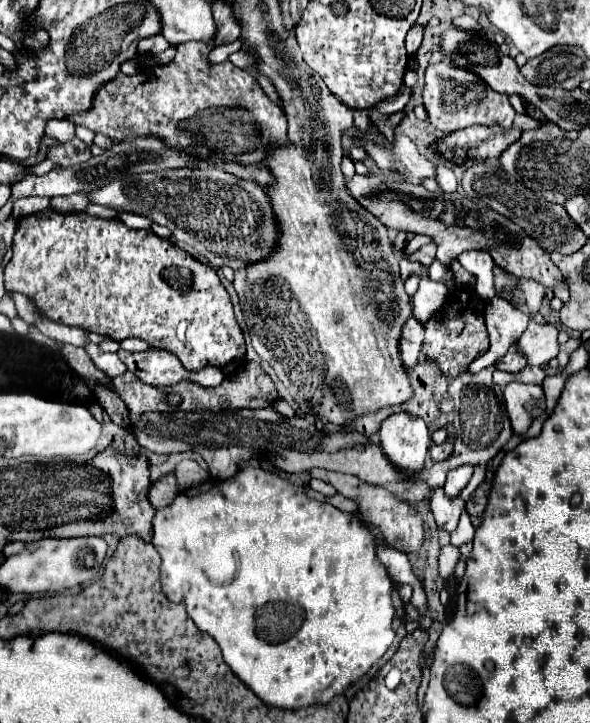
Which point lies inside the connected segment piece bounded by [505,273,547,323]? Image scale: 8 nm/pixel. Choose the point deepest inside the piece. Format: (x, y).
(534, 293)

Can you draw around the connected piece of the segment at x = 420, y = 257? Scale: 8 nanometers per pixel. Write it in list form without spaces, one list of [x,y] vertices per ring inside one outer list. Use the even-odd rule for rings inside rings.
[[[429,243],[421,246],[418,250],[409,256],[411,261],[418,261],[425,267],[429,267],[435,260],[437,246],[435,243]]]

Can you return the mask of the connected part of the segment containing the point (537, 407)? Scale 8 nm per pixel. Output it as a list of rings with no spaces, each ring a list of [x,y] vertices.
[[[513,381],[503,391],[507,415],[515,435],[525,435],[531,423],[545,411],[545,395],[541,385]]]

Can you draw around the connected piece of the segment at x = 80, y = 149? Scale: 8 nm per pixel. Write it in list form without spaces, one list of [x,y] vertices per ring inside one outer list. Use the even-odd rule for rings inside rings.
[[[73,137],[69,143],[63,143],[63,145],[57,145],[53,149],[49,149],[49,157],[45,161],[27,166],[27,169],[29,169],[31,174],[41,176],[51,171],[51,169],[55,169],[57,165],[69,167],[69,165],[83,163],[89,157],[91,157],[89,147],[81,139]]]

